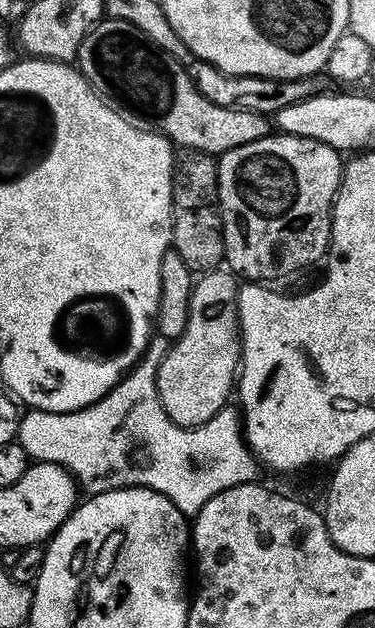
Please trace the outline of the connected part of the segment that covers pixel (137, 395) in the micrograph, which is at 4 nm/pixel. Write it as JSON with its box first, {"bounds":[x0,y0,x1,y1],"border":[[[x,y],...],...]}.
{"bounds":[18,336,258,516],"border":[[[159,336],[153,337],[152,341],[148,343],[148,349],[145,350],[143,358],[128,371],[127,374],[121,378],[120,383],[110,391],[106,396],[102,396],[94,404],[90,404],[81,410],[71,410],[70,412],[46,412],[45,410],[27,411],[28,415],[21,417],[18,422],[18,440],[22,444],[22,448],[26,448],[29,459],[36,462],[49,462],[50,464],[58,464],[62,468],[66,468],[71,472],[72,477],[76,479],[79,489],[85,495],[91,496],[93,494],[101,494],[107,490],[125,490],[127,486],[145,486],[154,492],[158,492],[162,496],[166,496],[172,503],[177,506],[186,516],[195,516],[200,510],[202,504],[206,504],[206,500],[210,500],[214,496],[218,496],[218,492],[222,492],[226,488],[234,488],[243,482],[257,481],[256,469],[258,463],[256,455],[248,448],[247,442],[244,440],[244,431],[242,429],[242,418],[235,409],[225,408],[220,413],[214,415],[210,420],[206,420],[204,426],[179,426],[174,424],[166,416],[166,412],[160,403],[158,396],[158,388],[156,387],[156,373],[160,367],[160,361],[166,356],[170,342],[169,339],[161,338]]]}

